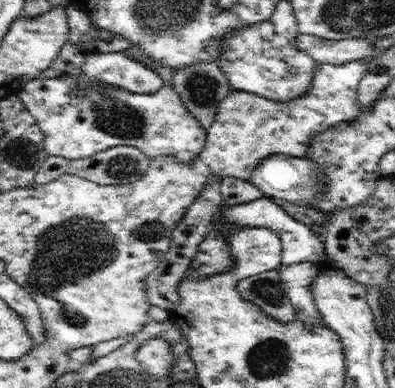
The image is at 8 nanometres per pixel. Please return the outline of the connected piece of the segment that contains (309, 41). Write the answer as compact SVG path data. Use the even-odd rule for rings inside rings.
M300 34L296 38L296 48L310 54L316 64L346 64L350 60L368 58L376 48L374 40L366 38L344 38L344 40L326 40L316 38L314 34Z

